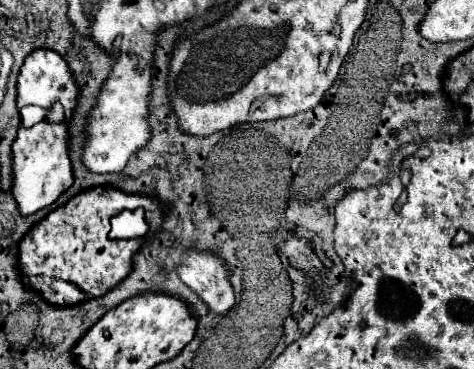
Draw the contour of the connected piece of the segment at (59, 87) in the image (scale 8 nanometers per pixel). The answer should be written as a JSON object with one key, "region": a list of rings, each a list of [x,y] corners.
{"region":[[[34,50],[32,54],[26,56],[18,80],[16,80],[16,106],[28,106],[28,104],[38,104],[38,106],[52,106],[54,102],[62,102],[64,112],[72,116],[72,110],[76,106],[76,96],[78,96],[78,86],[76,82],[72,82],[72,74],[68,70],[68,64],[64,62],[64,58],[60,58],[60,54],[52,52],[52,50]]]}

